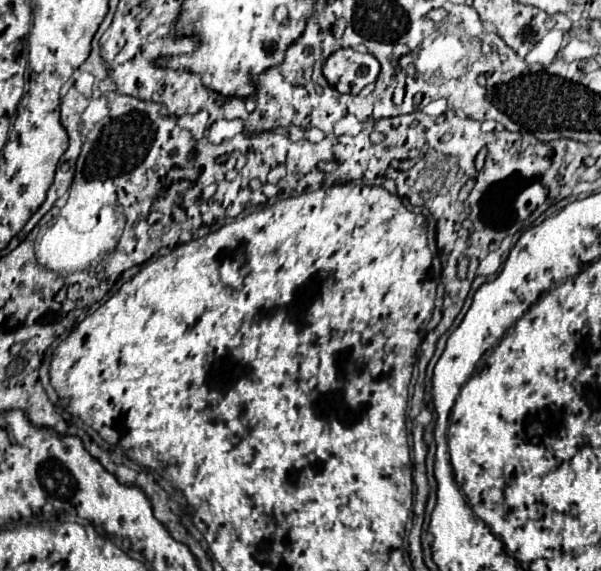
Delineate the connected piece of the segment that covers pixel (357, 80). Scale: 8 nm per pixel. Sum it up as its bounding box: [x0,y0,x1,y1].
[324,48,380,94]

